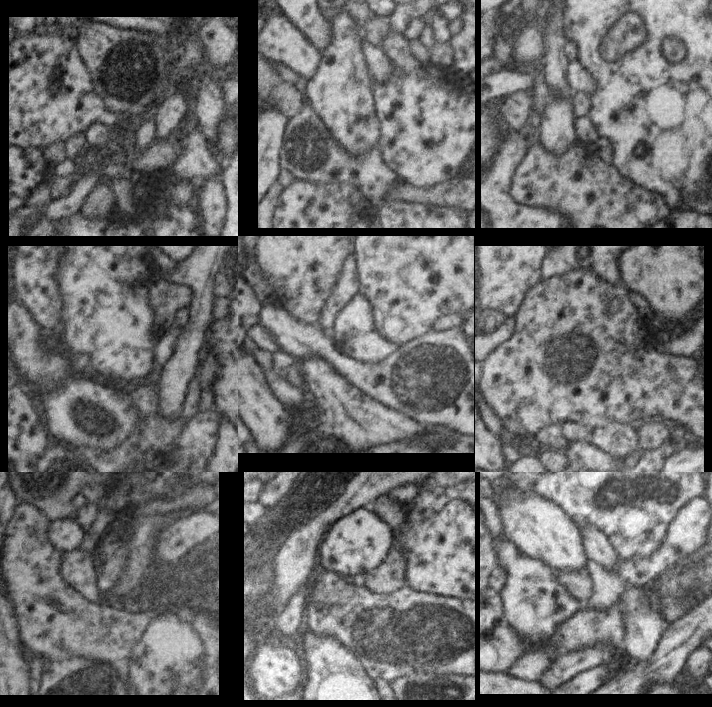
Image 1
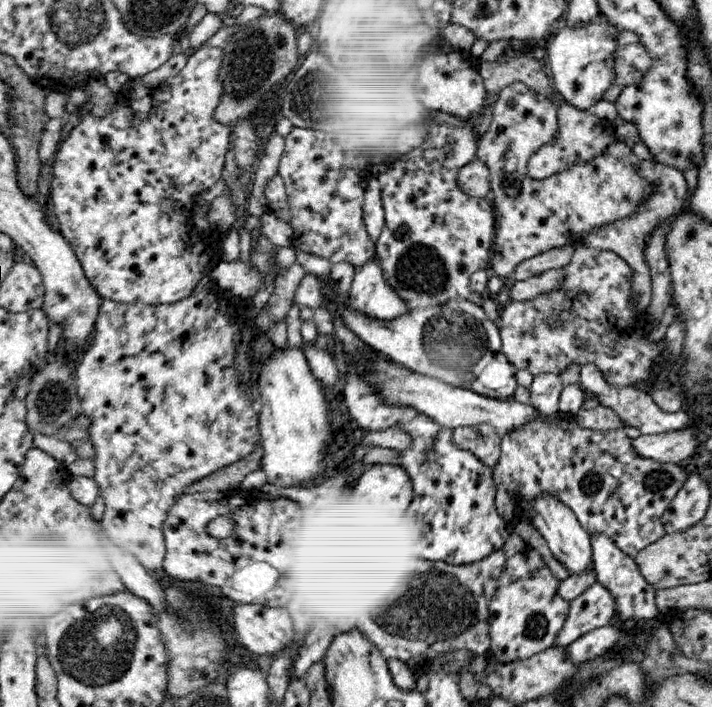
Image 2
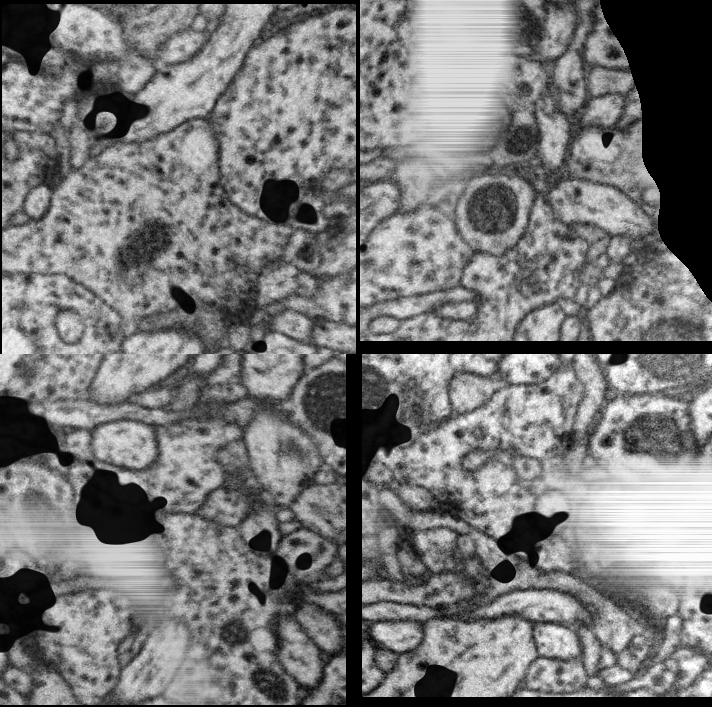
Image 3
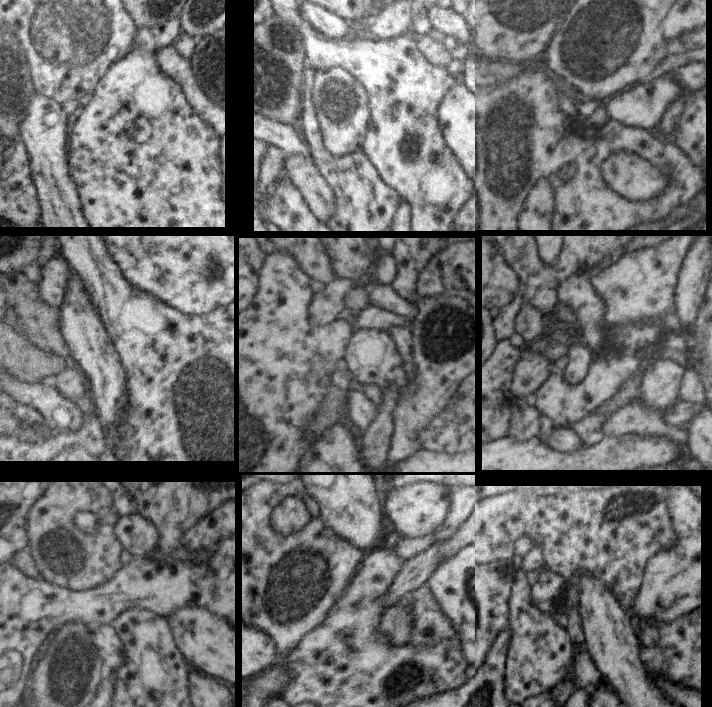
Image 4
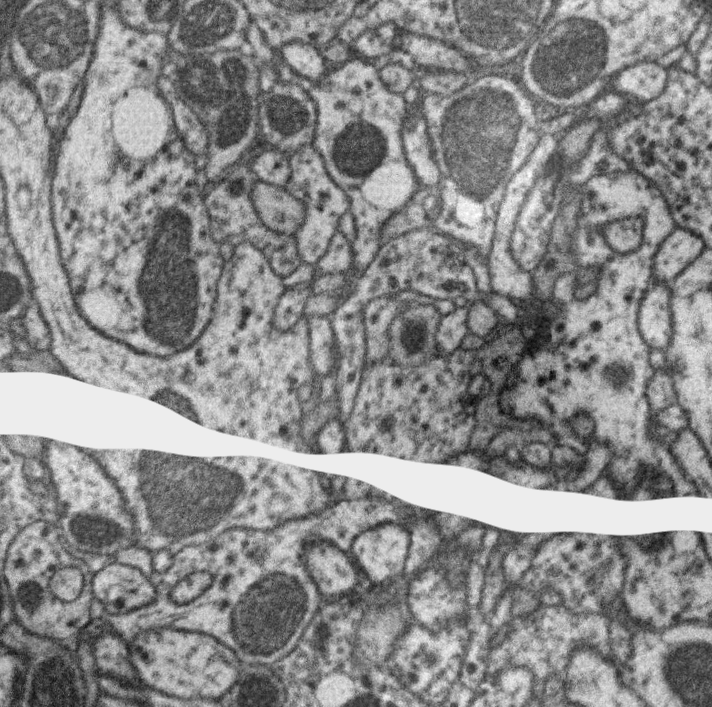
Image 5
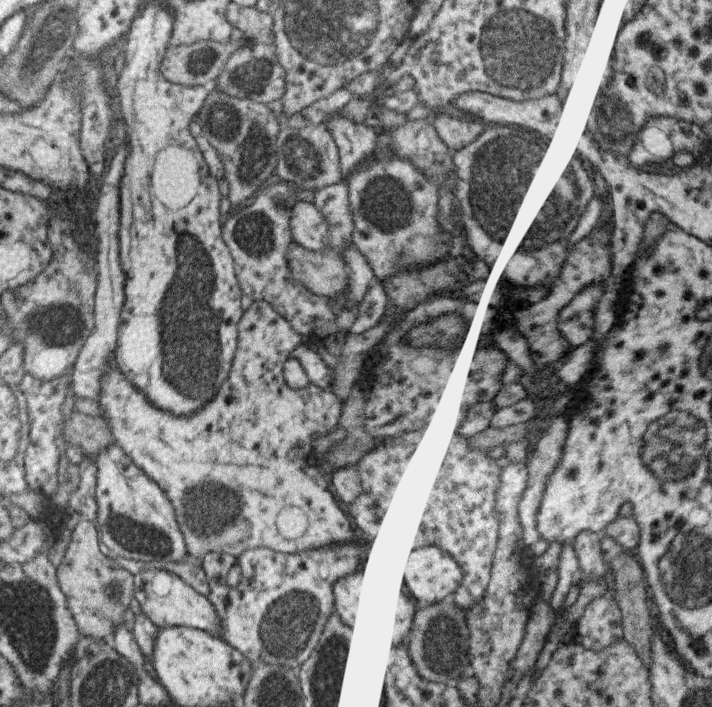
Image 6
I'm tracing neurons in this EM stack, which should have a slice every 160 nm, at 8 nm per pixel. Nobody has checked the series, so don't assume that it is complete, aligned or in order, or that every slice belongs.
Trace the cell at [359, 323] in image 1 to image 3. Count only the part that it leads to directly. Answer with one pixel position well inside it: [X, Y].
[273, 360]

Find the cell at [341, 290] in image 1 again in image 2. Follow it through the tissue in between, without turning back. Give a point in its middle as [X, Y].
[373, 216]

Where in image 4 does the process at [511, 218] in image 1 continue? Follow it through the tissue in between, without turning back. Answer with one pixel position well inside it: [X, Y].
[519, 137]

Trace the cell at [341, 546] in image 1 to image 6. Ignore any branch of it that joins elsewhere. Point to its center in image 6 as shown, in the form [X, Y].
[427, 574]

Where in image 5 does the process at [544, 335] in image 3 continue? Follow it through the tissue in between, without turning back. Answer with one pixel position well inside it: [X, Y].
[414, 136]

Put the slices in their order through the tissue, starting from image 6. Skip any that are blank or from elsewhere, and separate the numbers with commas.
6, 5, 4, 3, 2, 1

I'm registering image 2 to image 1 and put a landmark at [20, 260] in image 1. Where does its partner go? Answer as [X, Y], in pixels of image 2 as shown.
[43, 187]

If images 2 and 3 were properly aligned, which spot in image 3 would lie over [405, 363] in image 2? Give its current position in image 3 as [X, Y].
[248, 413]

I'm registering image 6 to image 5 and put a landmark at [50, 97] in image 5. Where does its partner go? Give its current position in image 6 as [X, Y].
[92, 148]

